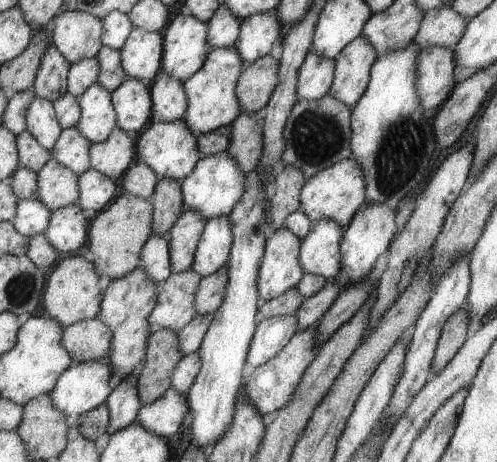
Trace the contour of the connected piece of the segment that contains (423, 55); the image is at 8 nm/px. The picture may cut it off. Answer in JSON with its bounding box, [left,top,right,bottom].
[417,46,457,112]

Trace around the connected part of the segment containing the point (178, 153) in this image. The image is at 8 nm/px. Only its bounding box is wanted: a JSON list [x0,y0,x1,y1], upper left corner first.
[137,119,204,183]

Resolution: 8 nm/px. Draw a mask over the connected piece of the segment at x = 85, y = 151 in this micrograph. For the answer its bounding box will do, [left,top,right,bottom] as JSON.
[53,127,93,175]

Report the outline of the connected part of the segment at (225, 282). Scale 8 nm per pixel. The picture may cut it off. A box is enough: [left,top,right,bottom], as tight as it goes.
[195,266,229,316]

